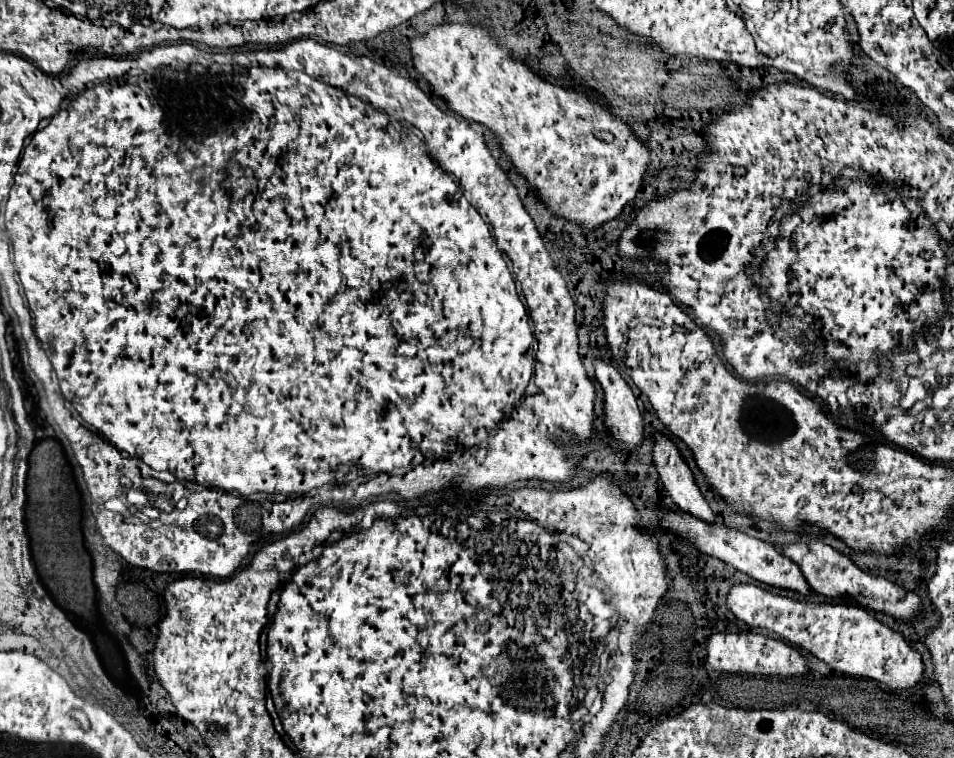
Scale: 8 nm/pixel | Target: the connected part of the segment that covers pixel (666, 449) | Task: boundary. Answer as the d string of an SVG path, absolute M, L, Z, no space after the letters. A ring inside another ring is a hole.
M656 435L654 443L654 465L660 473L660 481L664 483L670 499L676 503L680 511L686 511L698 519L704 519L706 523L714 523L716 517L698 491L692 471L682 459L676 445L666 439L664 435Z

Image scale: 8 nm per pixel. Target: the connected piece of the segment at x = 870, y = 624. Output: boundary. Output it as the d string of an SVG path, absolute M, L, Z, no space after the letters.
M756 583L734 585L726 601L728 609L744 623L778 633L784 641L812 653L848 677L880 681L890 685L892 691L906 691L922 681L922 655L910 647L898 631L882 625L858 605L788 599Z

